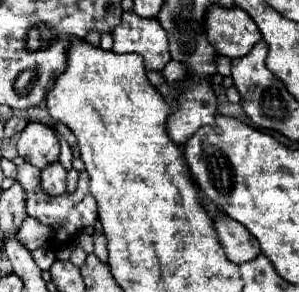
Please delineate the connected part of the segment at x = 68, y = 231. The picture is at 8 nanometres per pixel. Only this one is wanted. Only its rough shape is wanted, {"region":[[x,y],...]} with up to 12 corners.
{"region":[[18,167],[26,211],[54,235],[74,237],[98,221],[82,171],[74,193],[48,195],[40,169]]}

